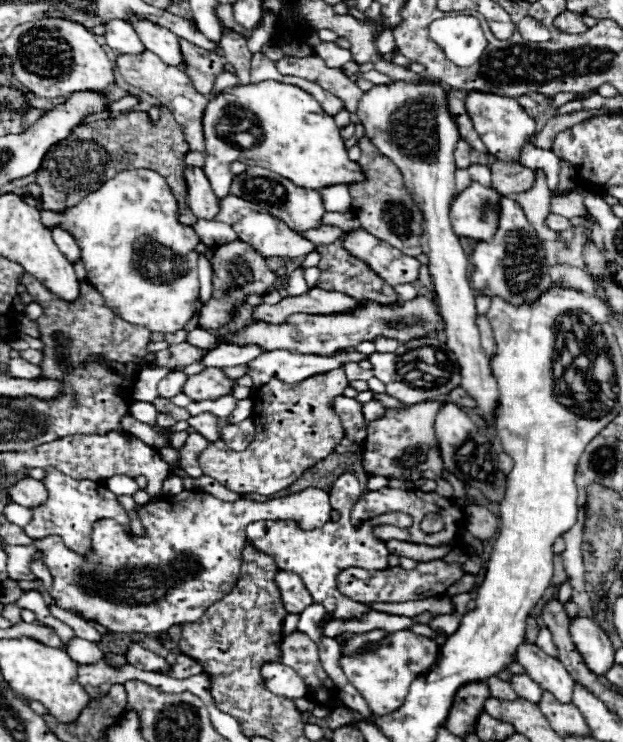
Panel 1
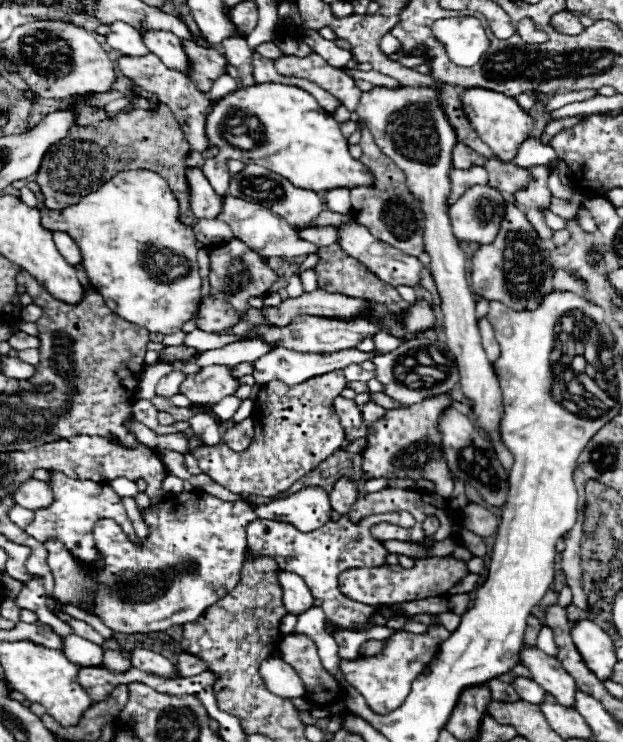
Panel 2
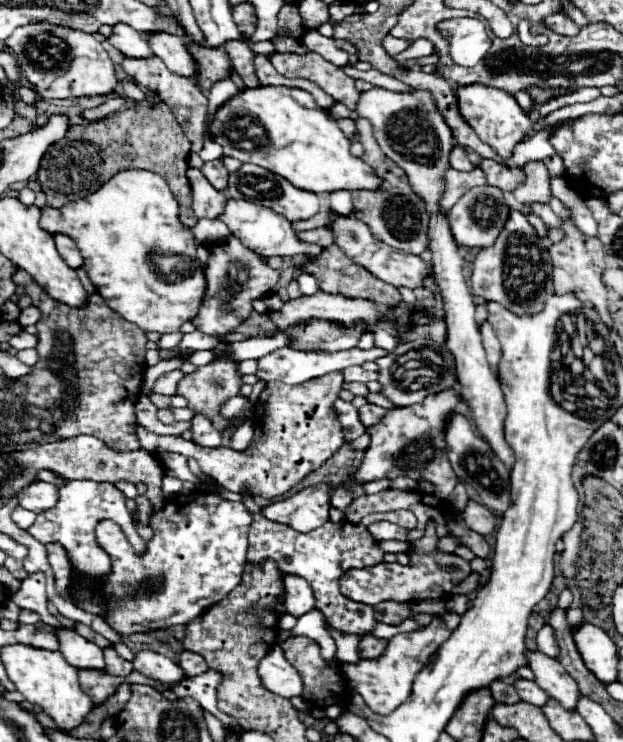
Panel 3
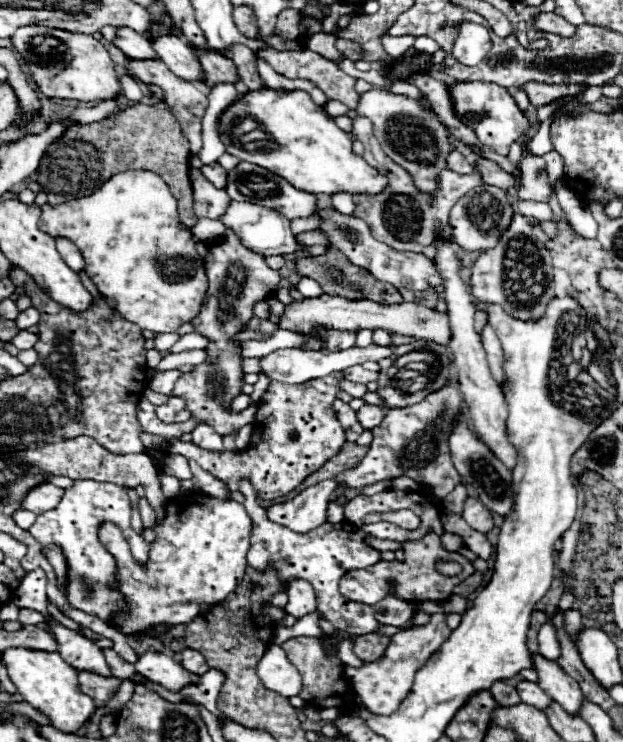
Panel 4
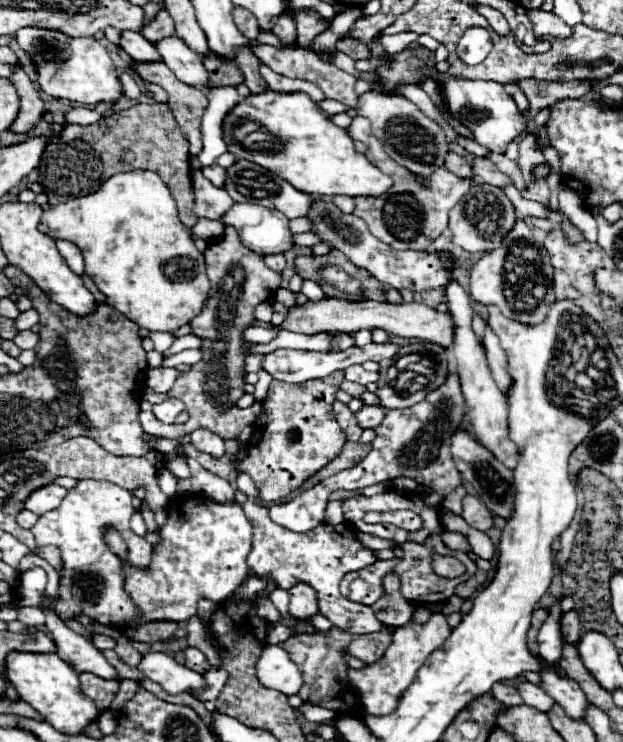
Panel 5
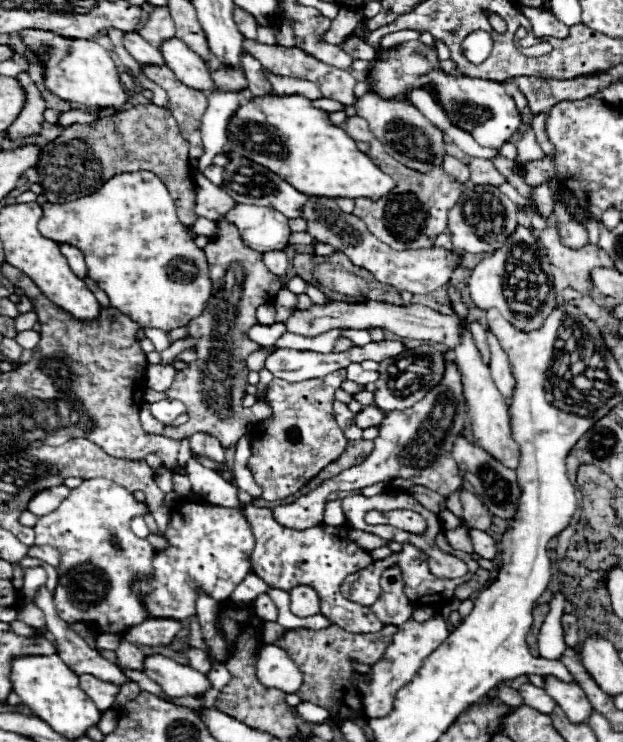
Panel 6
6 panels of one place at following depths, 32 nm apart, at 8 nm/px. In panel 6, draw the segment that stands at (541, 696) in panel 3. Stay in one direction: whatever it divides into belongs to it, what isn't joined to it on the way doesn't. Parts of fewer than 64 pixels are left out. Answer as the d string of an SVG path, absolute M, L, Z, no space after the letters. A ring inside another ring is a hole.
M524 684L520 686L520 696L524 698L524 704L542 712L542 714L552 714L556 702L546 694L546 690L542 688L536 688L532 684Z

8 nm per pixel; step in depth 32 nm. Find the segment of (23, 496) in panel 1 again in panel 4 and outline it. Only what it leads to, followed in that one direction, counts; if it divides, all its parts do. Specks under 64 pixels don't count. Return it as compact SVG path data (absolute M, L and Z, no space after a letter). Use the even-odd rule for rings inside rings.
M40 484L26 494L26 498L22 500L22 508L42 514L46 510L56 508L58 502L62 500L62 494L64 494L64 488L58 488L54 484Z

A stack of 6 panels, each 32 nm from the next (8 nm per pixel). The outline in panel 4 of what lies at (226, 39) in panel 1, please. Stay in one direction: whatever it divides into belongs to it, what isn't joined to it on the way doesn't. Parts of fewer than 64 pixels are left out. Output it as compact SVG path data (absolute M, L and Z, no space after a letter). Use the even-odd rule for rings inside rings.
M232 44L230 46L230 54L232 60L238 68L238 74L242 76L242 82L250 88L250 90L262 90L266 88L258 76L258 68L256 68L256 54L244 46L244 44Z

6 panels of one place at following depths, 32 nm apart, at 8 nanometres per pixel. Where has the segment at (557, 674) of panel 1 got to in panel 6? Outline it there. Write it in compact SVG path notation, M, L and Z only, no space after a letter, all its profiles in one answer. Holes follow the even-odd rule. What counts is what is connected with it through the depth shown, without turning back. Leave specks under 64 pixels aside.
M546 678L544 690L550 692L556 704L566 712L570 722L588 724L594 708L578 684L564 684L556 678Z

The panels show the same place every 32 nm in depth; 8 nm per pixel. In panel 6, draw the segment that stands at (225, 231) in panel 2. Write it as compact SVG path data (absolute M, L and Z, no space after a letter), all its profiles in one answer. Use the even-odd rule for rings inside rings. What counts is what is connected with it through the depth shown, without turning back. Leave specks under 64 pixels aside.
M198 218L198 220L194 222L192 230L194 230L196 234L202 234L202 236L208 236L208 238L210 238L210 236L216 232L216 222L206 220L206 218Z

